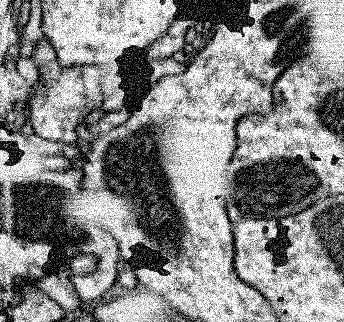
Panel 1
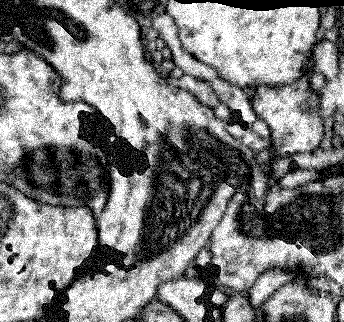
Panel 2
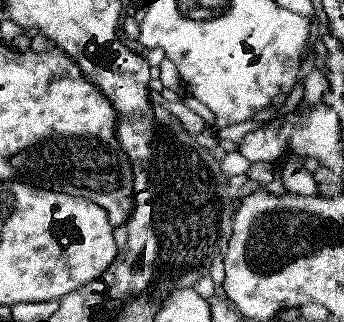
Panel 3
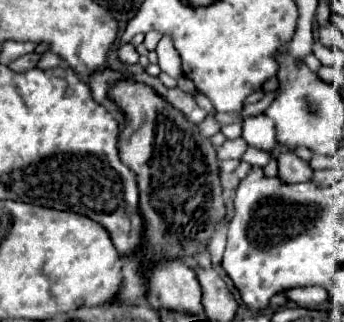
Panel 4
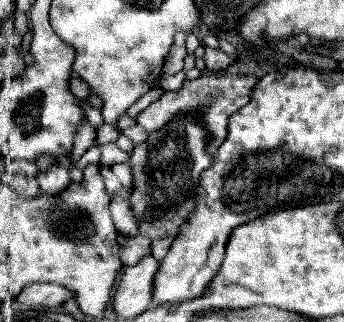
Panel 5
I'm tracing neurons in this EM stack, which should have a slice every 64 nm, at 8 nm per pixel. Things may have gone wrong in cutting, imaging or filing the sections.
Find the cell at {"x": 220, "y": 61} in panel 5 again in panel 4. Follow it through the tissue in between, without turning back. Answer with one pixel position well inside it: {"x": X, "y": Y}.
{"x": 127, "y": 53}

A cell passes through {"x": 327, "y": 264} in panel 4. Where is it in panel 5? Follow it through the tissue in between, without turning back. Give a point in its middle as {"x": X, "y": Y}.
{"x": 67, "y": 239}

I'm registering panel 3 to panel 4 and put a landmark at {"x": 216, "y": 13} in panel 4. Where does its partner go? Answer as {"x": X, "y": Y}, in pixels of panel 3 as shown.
{"x": 217, "y": 32}

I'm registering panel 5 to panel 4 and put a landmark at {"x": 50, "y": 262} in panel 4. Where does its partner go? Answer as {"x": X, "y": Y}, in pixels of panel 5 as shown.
{"x": 293, "y": 262}

